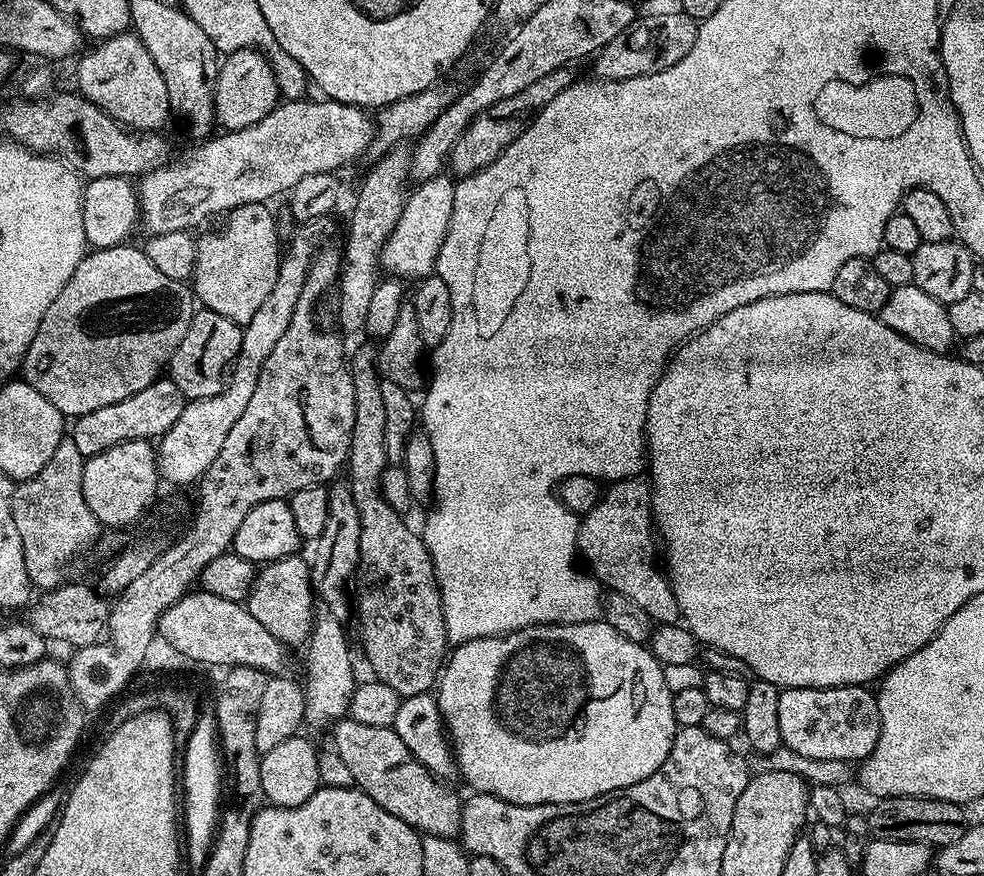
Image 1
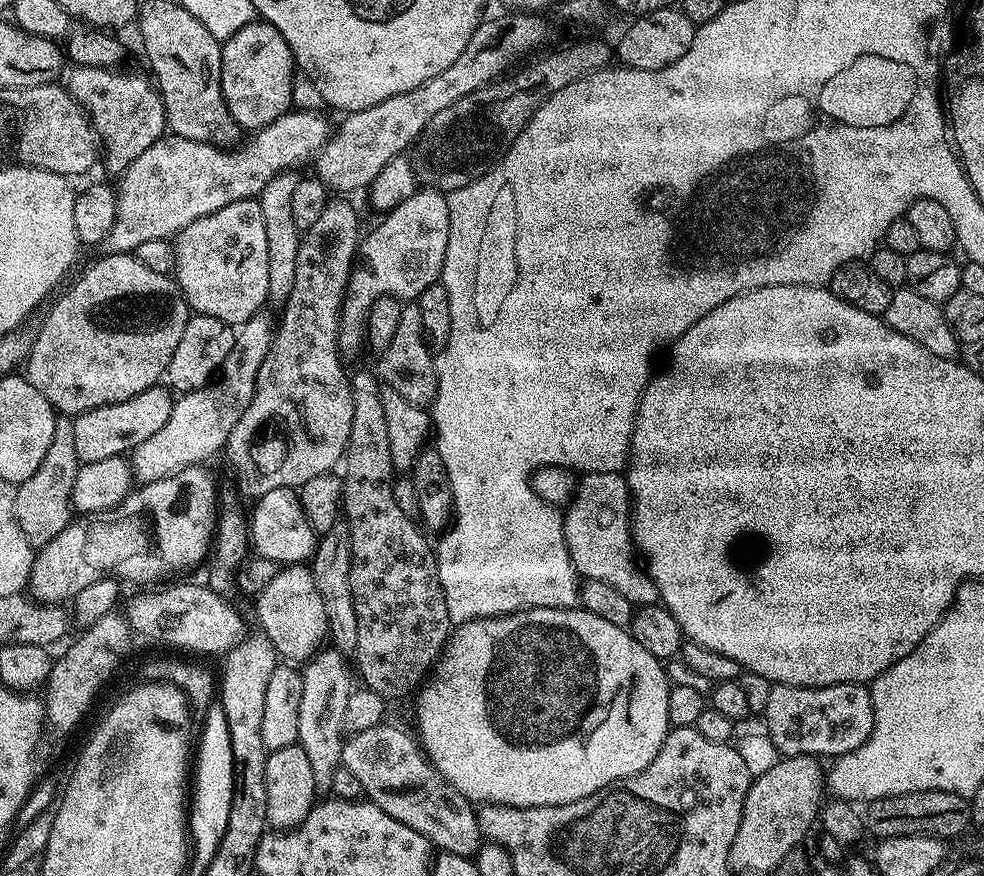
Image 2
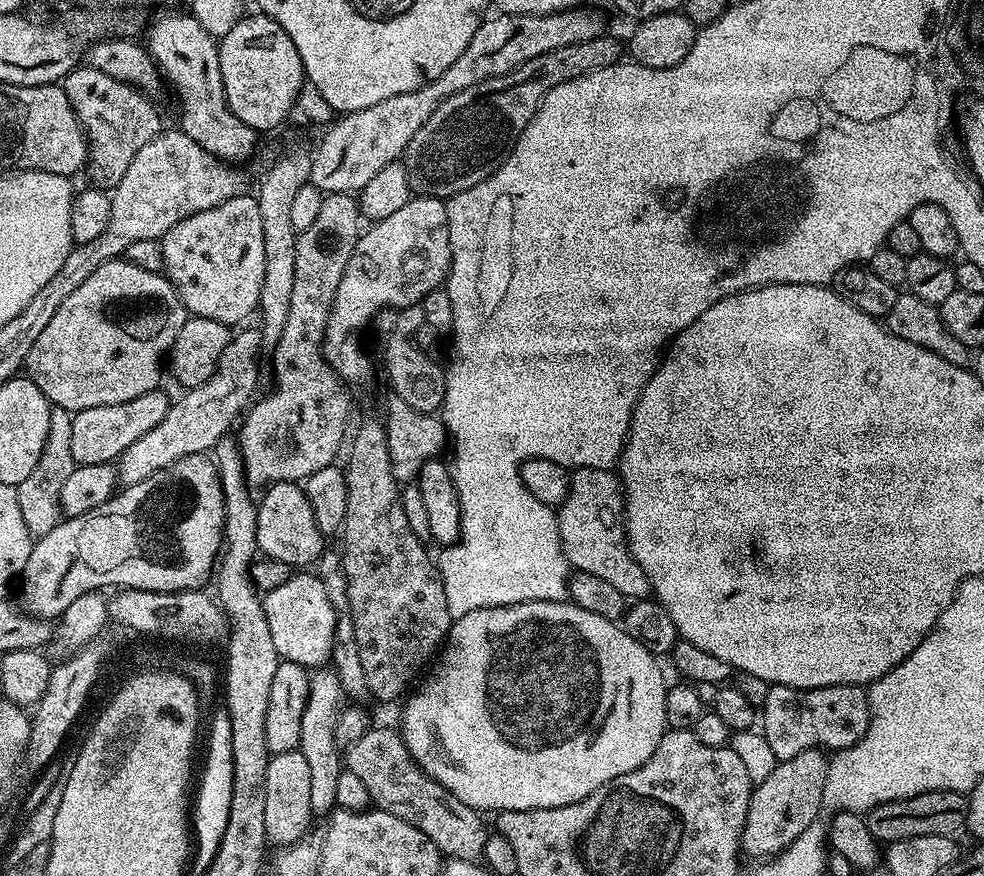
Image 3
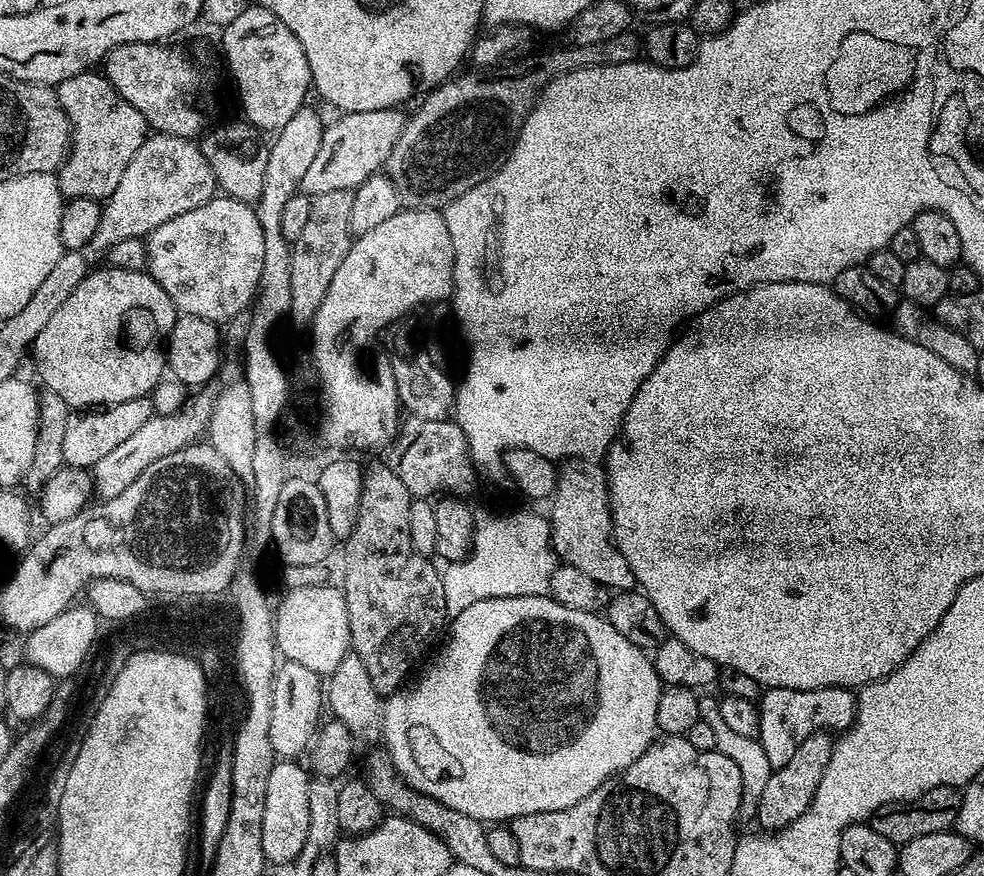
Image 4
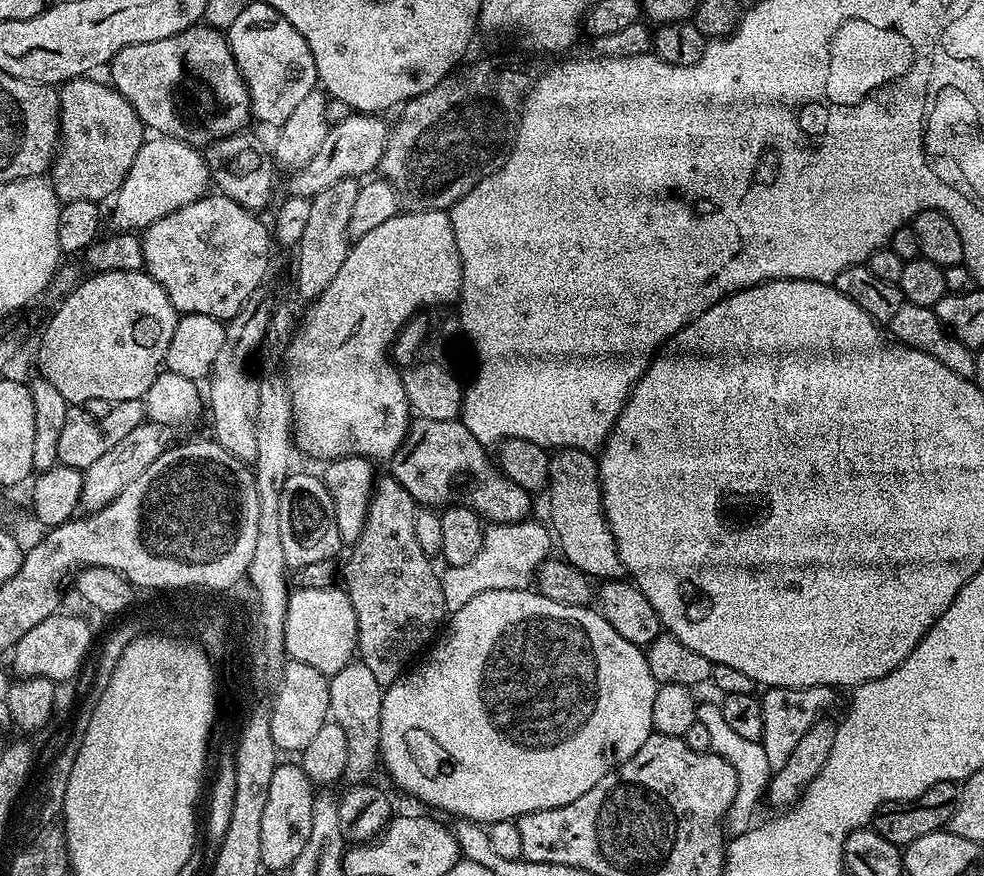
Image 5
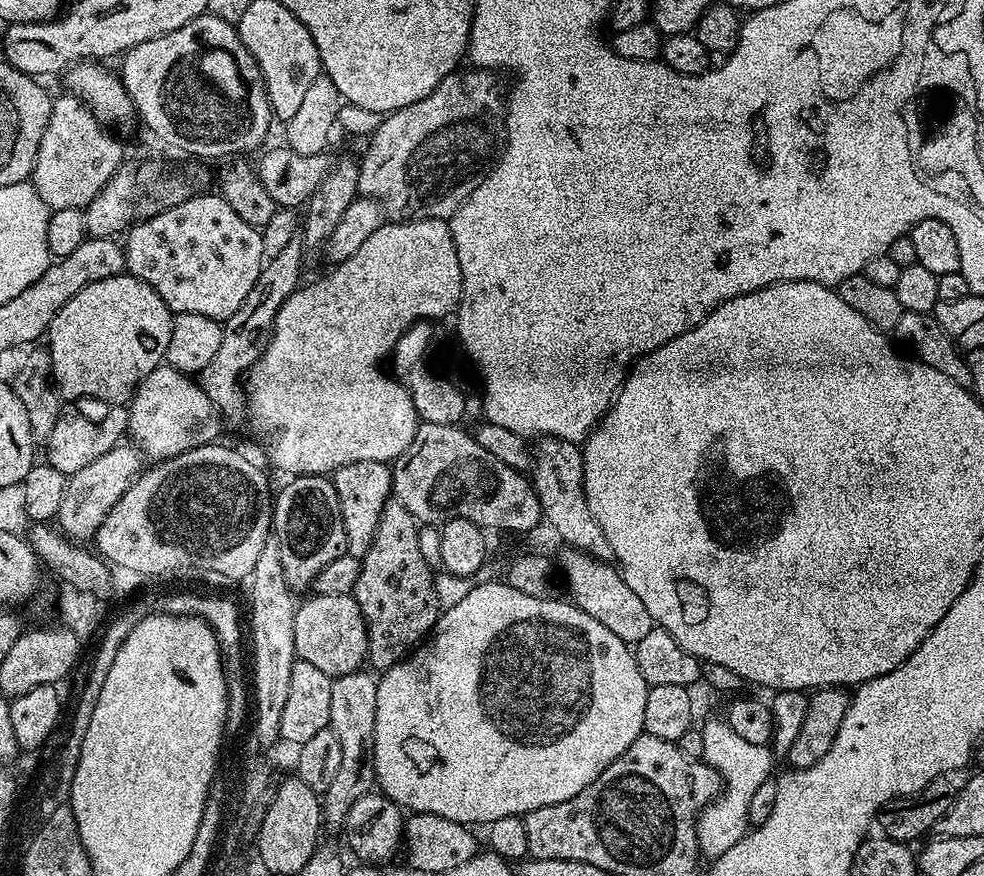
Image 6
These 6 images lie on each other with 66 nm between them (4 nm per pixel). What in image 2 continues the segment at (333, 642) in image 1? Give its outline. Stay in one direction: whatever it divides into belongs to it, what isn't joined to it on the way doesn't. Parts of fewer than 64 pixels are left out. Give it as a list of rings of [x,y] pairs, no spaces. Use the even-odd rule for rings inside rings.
[[[324,646],[302,668],[302,703],[298,706],[298,743],[302,750],[306,750],[306,758],[310,758],[310,767],[314,769],[314,782],[318,786],[331,785],[334,770],[341,767],[343,758],[343,746],[346,739],[344,726],[346,702],[350,702],[350,694],[354,690],[353,669],[350,664],[350,669],[348,669],[348,664],[344,660],[347,660],[345,653],[336,651],[332,646]]]

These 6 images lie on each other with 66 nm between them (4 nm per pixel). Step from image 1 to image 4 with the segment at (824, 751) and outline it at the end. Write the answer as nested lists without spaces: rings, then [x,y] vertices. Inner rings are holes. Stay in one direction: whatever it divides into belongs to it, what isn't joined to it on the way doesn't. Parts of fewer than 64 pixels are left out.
[[[769,688],[759,697],[760,735],[758,737],[766,758],[775,770],[790,762],[794,750],[802,746],[812,732],[843,730],[852,727],[856,719],[857,693],[850,688],[815,688],[814,690],[790,690]]]

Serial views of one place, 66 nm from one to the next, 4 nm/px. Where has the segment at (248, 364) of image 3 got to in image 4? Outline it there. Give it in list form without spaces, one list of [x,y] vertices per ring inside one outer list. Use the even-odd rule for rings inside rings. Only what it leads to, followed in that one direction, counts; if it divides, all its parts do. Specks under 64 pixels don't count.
[[[196,400],[192,408],[190,404],[174,416],[153,415],[142,426],[138,426],[138,430],[134,430],[130,438],[125,438],[116,449],[110,450],[110,454],[103,456],[91,468],[90,475],[95,495],[97,497],[100,495],[101,501],[118,498],[118,494],[122,494],[122,490],[126,490],[126,486],[130,486],[130,482],[134,482],[134,478],[138,478],[138,474],[146,470],[146,466],[158,462],[158,458],[166,454],[174,454],[182,450],[188,444],[197,443],[212,419],[213,409],[209,401],[207,404],[204,400]]]

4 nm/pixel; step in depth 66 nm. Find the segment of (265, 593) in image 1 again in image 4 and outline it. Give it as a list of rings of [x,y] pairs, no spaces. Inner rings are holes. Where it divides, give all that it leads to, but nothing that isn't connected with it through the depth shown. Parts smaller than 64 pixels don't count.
[[[312,584],[309,588],[293,588],[287,595],[274,616],[279,655],[315,672],[331,674],[352,648],[350,614],[343,591],[336,586]]]

